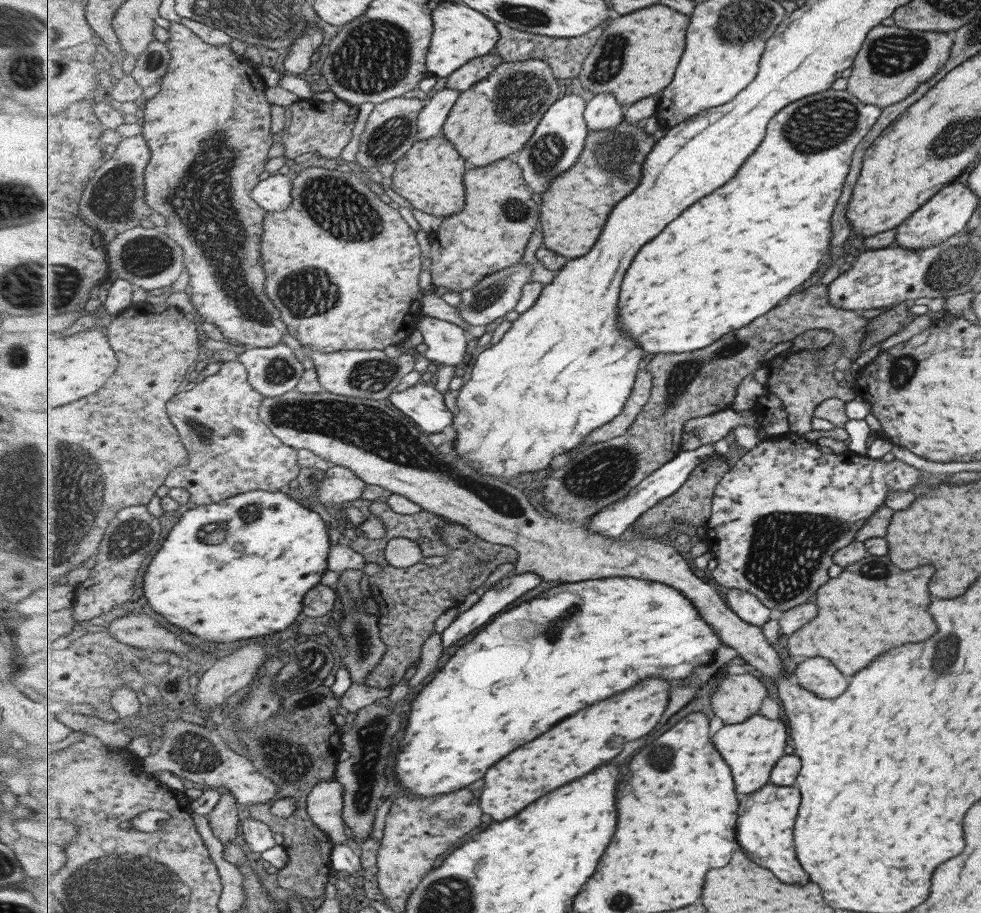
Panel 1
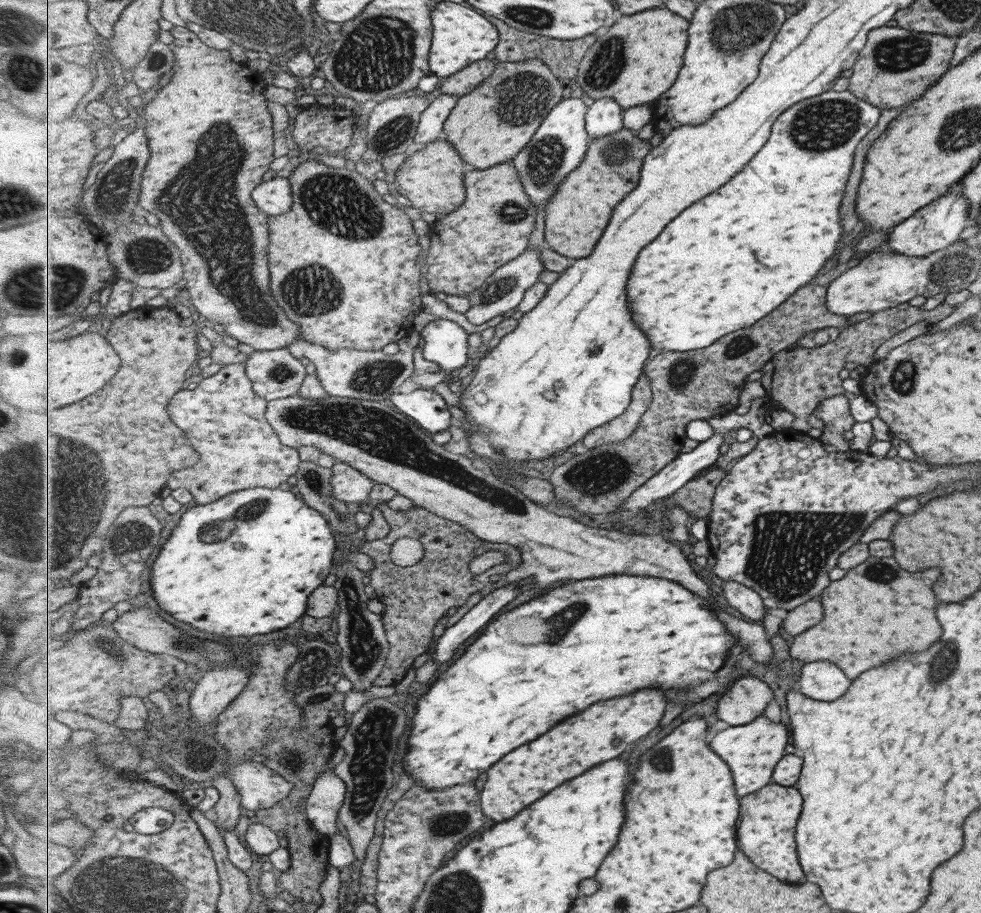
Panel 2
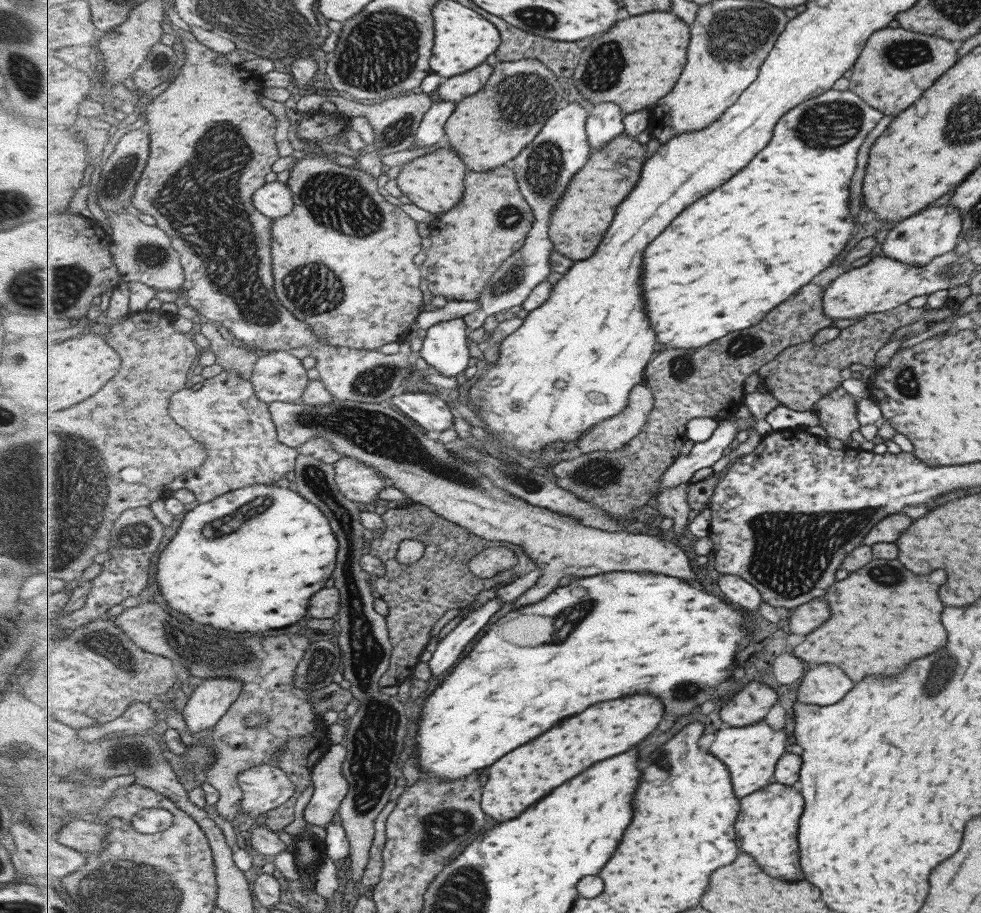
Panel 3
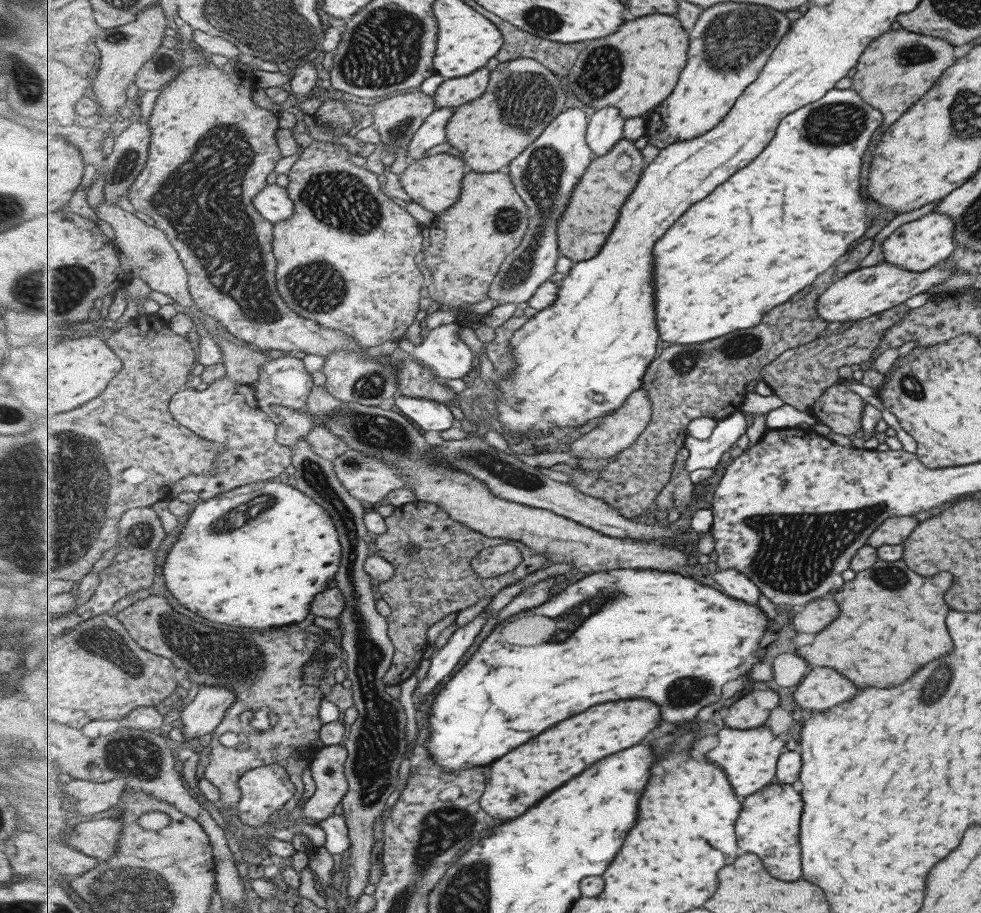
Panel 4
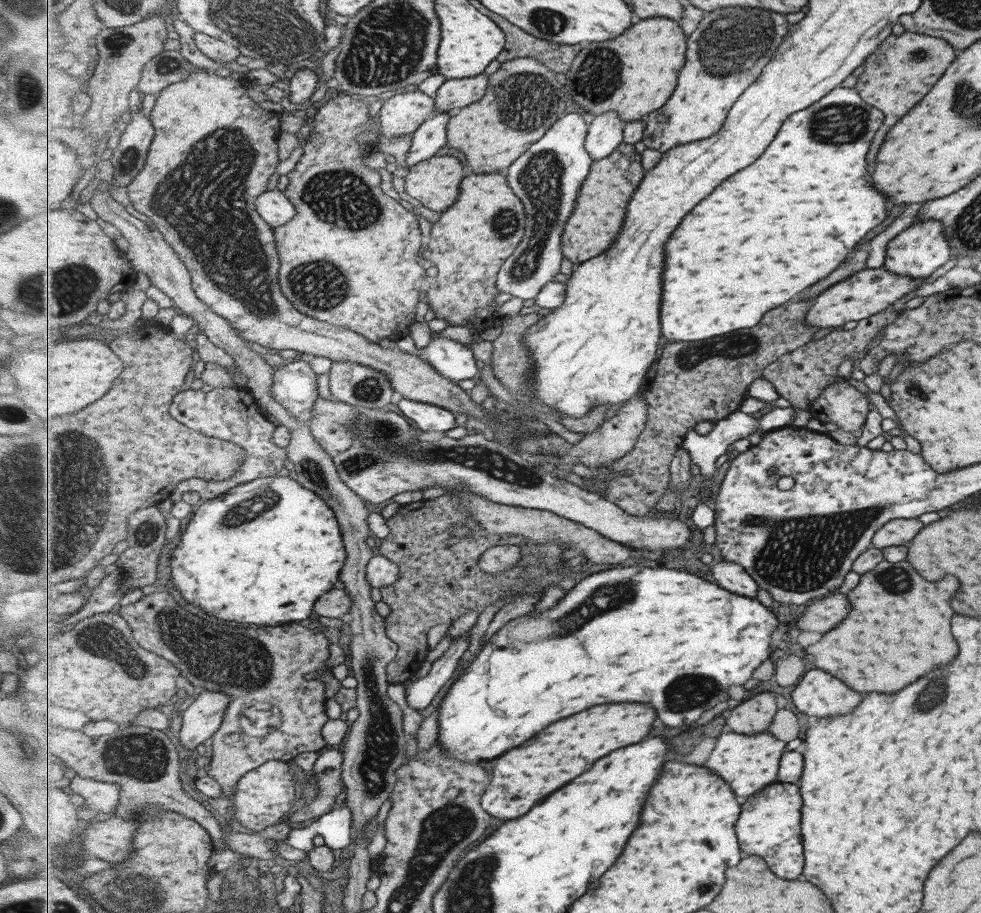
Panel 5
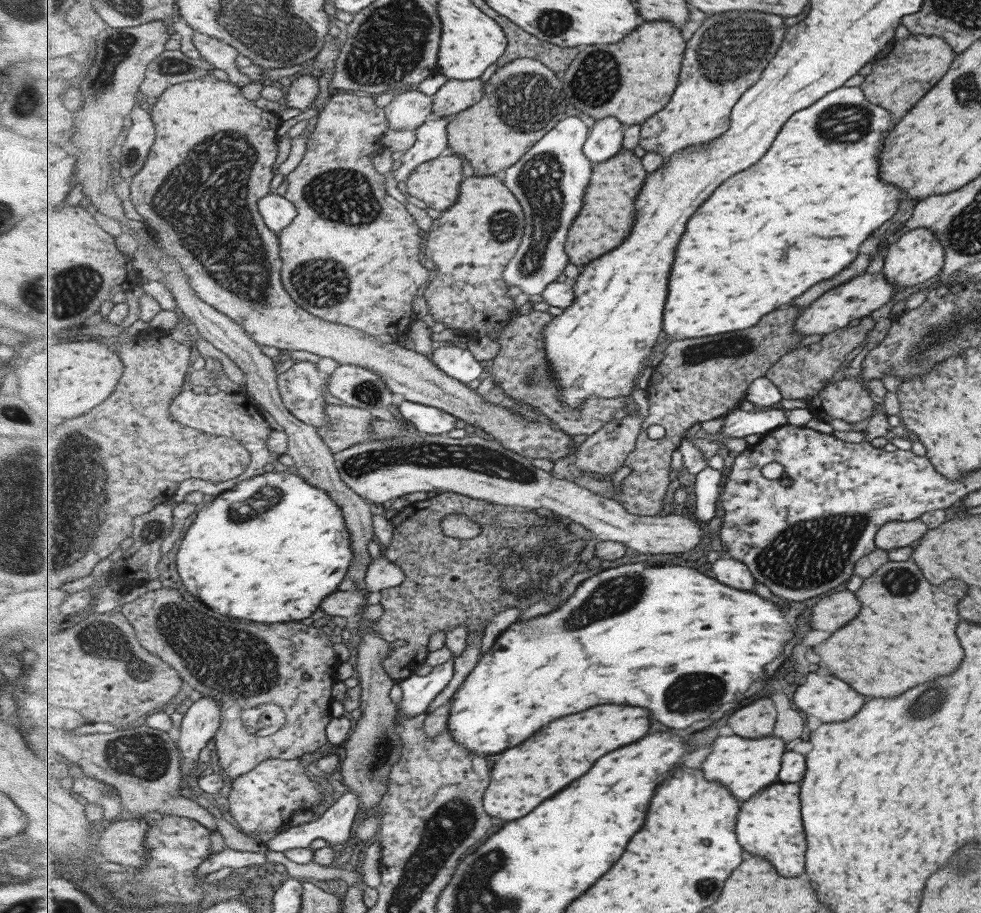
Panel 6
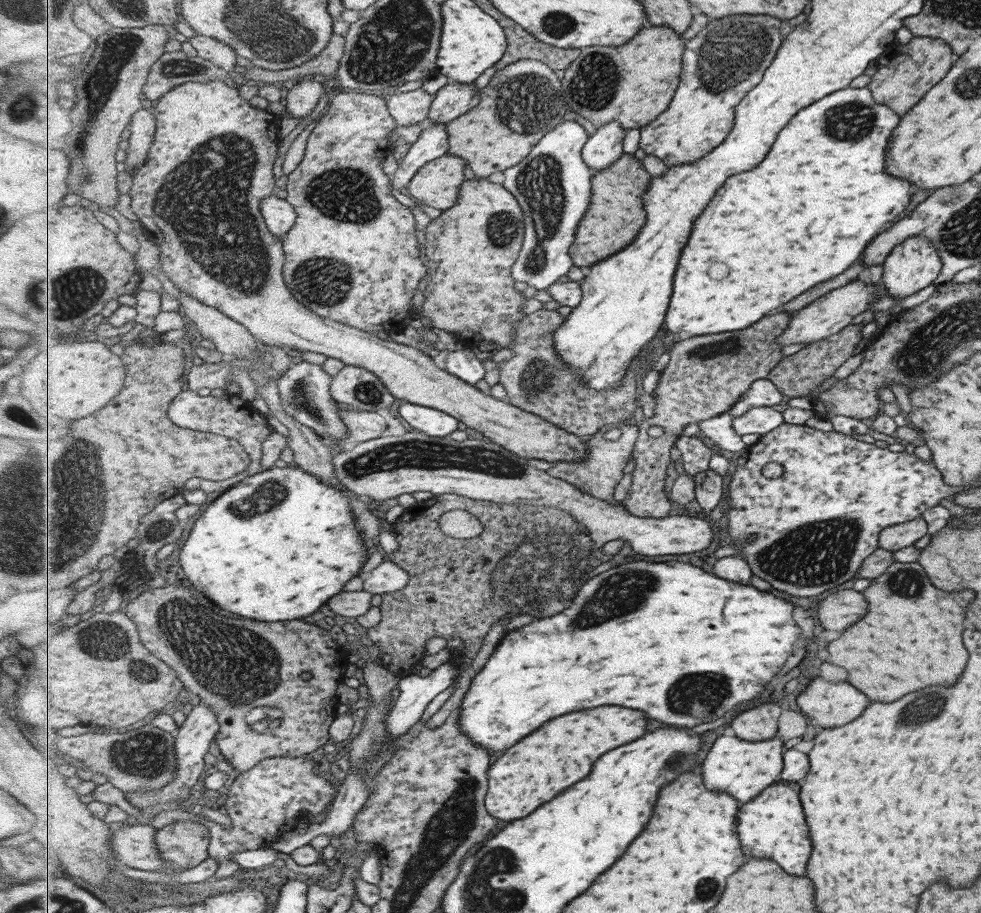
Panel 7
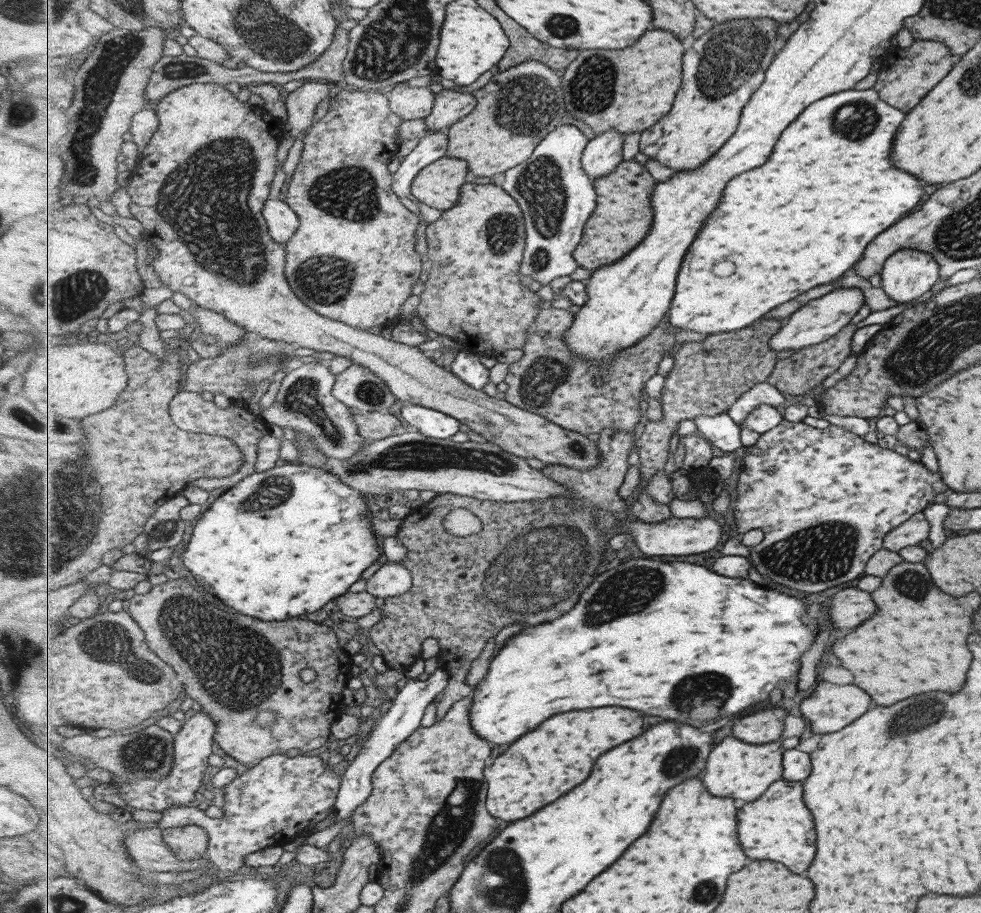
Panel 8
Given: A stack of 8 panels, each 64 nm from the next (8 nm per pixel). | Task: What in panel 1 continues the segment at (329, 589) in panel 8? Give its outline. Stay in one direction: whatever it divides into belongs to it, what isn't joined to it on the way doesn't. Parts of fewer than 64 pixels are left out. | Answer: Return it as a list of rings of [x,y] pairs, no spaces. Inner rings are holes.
[[[284,490],[245,491],[221,502],[196,506],[185,511],[174,526],[145,574],[143,595],[153,611],[205,640],[233,642],[289,628],[303,613],[305,594],[316,588],[329,570],[332,546],[327,522]]]

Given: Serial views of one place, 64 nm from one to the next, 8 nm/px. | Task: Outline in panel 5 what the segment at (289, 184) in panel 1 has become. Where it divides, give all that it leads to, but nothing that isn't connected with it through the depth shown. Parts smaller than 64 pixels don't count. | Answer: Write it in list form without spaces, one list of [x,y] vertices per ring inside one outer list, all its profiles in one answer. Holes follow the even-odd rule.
[[[269,190],[261,198],[257,198],[257,208],[261,216],[276,230],[297,214],[291,200],[285,191]]]

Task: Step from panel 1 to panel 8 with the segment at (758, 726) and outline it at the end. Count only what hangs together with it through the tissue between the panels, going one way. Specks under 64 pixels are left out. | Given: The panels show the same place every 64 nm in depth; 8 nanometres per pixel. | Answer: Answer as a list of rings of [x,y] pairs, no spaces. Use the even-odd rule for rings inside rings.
[[[725,738],[721,744],[717,744],[717,750],[713,750],[713,758],[709,758],[709,770],[703,782],[711,794],[721,798],[755,802],[769,790],[773,782],[784,778],[784,754],[781,748],[781,742],[751,746],[737,738]]]

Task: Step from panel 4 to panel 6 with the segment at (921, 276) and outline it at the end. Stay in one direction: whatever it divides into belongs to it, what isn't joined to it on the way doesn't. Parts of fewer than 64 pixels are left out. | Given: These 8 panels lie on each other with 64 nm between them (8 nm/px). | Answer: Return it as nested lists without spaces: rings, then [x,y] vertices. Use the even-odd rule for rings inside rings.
[[[863,272],[852,280],[839,284],[836,288],[825,292],[811,304],[804,307],[801,315],[797,317],[794,325],[795,334],[801,336],[813,336],[813,334],[829,334],[848,326],[853,319],[861,319],[869,316],[873,310],[881,308],[897,291],[889,282],[885,281],[881,272],[867,274]]]

